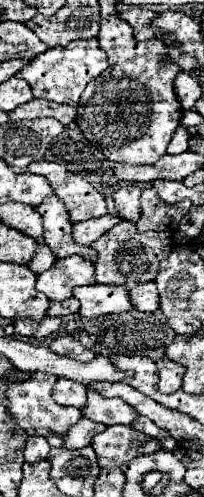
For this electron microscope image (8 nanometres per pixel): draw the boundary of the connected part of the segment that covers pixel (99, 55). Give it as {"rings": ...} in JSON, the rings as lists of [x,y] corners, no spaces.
{"rings":[[[88,38],[88,40],[70,42],[68,46],[48,48],[44,54],[32,58],[28,66],[24,66],[16,76],[32,86],[36,98],[46,98],[62,104],[78,104],[78,98],[84,92],[86,84],[106,68],[108,68],[108,60],[104,50],[98,46],[96,38]]]}

